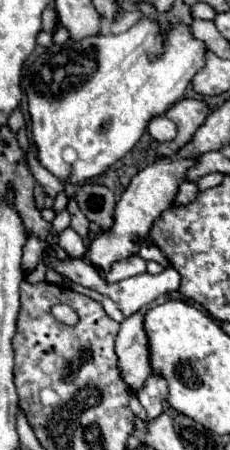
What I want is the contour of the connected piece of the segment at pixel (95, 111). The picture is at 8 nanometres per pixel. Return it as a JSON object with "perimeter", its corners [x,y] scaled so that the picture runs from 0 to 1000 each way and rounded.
{"perimeter":[[[613,38],[596,56],[517,78],[422,78],[352,91],[291,91],[230,100],[100,158],[100,198],[126,220],[126,251],[143,264],[143,309],[161,322],[161,353],[248,398],[361,407],[422,393],[535,344],[552,344],[613,309],[665,260],[709,256],[761,224],[778,224],[848,171],[891,144],[900,104],[874,87],[839,82],[830,60],[770,51],[709,64],[683,42]]]}

